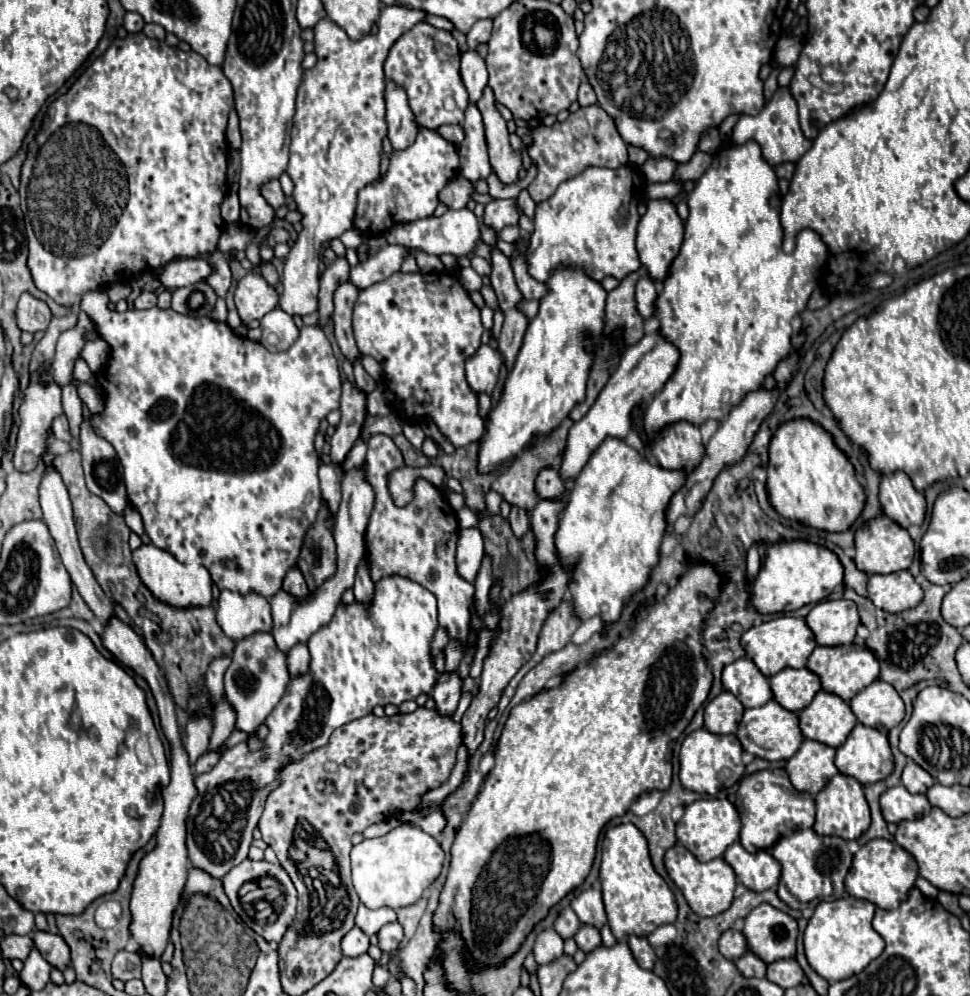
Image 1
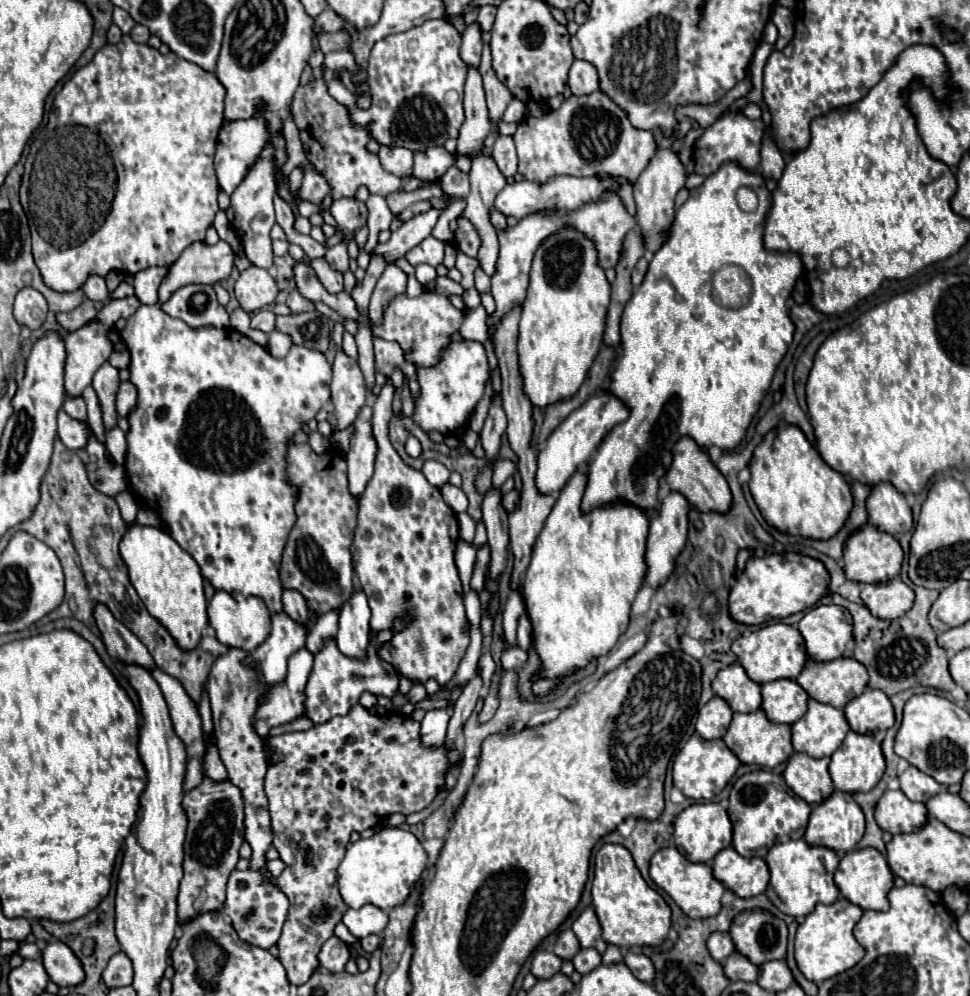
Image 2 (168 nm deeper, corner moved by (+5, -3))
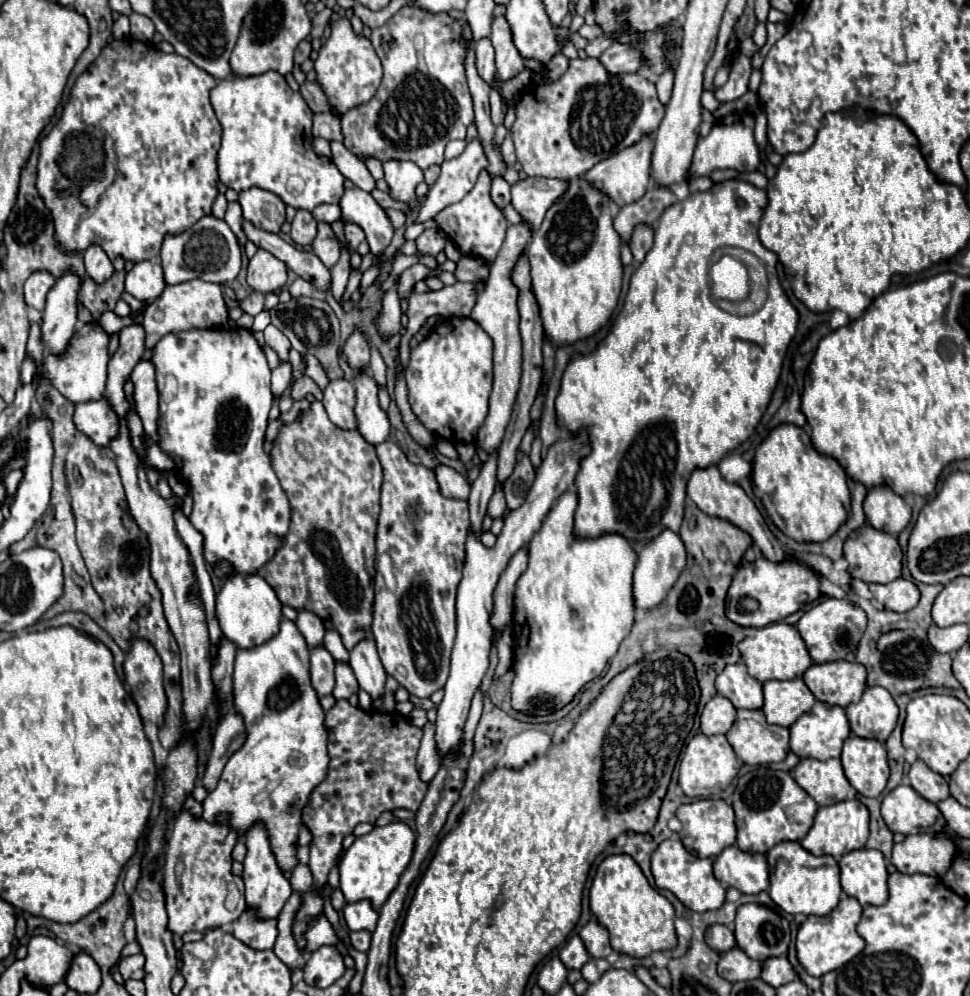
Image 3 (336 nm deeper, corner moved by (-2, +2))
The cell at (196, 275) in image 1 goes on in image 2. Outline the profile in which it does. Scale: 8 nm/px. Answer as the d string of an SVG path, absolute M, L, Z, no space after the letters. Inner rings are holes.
M148 267L136 273L134 275L136 297L146 305L158 303L158 287L162 285L166 275L168 275L168 267Z

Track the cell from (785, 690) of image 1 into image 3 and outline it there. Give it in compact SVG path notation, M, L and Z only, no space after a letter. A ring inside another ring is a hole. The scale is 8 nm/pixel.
M801 678L795 680L769 680L763 684L765 704L763 714L769 724L789 728L801 714L807 714L815 698Z

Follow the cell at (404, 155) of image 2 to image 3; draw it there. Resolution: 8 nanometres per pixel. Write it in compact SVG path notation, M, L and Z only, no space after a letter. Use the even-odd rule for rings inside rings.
M389 160L383 164L385 182L389 184L389 194L397 202L405 202L409 208L417 206L417 184L423 182L423 170L415 162Z

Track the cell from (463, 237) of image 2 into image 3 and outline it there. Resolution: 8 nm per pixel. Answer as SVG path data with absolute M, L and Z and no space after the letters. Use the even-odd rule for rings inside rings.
M485 168L483 172L479 172L479 180L475 182L475 188L471 188L471 192L467 192L467 196L463 200L449 204L447 208L443 208L443 212L439 212L439 216L433 216L437 226L461 250L461 254L481 256L487 264L495 262L495 258L503 246L505 230L507 230L507 220L505 220L503 212L493 204L489 190L491 190L491 174Z

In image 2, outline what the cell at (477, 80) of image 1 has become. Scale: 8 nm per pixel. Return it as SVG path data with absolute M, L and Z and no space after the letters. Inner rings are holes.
M472 23L470 27L464 29L462 47L460 47L460 57L462 57L462 61L464 61L468 67L478 69L478 67L480 67L480 53L482 53L480 29L478 29L476 23Z

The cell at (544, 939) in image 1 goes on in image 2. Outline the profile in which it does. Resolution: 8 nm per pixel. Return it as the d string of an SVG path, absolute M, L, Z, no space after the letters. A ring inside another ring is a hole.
M542 949L534 953L530 971L536 975L536 979L548 979L560 971L560 965L562 965L562 959L556 957L556 953Z

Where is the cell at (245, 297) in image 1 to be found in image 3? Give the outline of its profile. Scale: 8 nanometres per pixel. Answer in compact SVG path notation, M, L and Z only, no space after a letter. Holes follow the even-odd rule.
M257 250L249 260L247 284L257 292L279 292L287 282L287 266L267 250Z

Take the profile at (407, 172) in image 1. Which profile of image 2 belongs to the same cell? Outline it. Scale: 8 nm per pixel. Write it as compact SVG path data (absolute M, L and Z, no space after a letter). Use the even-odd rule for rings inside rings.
M444 147L424 149L420 153L414 153L414 167L410 175L422 183L434 183L448 171L448 167L454 165L454 161L454 155L450 155Z

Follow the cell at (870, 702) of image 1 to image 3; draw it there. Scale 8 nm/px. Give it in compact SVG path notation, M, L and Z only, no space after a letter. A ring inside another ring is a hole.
M879 686L865 688L859 702L847 706L851 732L859 738L885 742L897 724L899 708L893 696Z

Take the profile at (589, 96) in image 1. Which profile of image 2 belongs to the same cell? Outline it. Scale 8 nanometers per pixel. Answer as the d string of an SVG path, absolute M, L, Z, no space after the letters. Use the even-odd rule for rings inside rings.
M576 59L574 65L570 67L568 87L570 87L572 95L594 93L598 89L598 73L596 73L596 69L590 63Z

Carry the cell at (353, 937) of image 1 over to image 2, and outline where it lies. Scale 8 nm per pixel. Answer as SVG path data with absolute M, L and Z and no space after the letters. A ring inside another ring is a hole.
M334 935L322 945L322 951L320 951L318 959L320 959L320 967L326 967L332 973L342 973L346 963L350 961L348 945Z

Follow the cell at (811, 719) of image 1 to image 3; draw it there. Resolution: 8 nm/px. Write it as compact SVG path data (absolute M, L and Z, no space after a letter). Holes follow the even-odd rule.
M817 702L811 712L803 714L801 718L795 720L793 726L789 726L789 748L795 752L799 758L817 758L817 760L829 760L829 758L839 758L839 752L843 748L843 742L849 738L851 728L845 716L845 710L839 706L827 706L823 702Z

